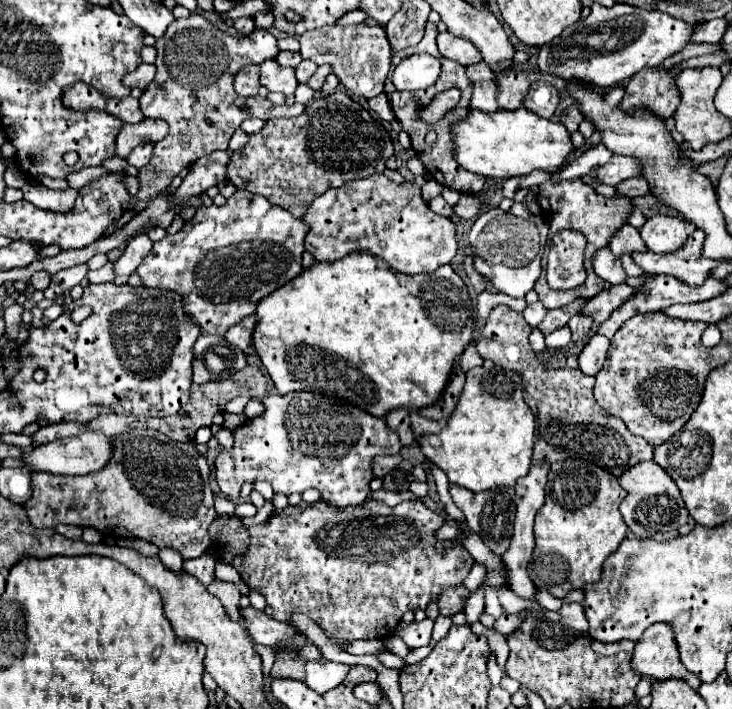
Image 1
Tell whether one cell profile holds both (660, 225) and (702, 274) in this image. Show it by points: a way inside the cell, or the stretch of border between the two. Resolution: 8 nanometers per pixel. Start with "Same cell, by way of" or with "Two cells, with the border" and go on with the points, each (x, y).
Two cells, with the border (647, 251), (653, 253), (674, 252), (674, 250), (681, 248), (686, 243), (686, 240), (689, 236), (689, 232)

